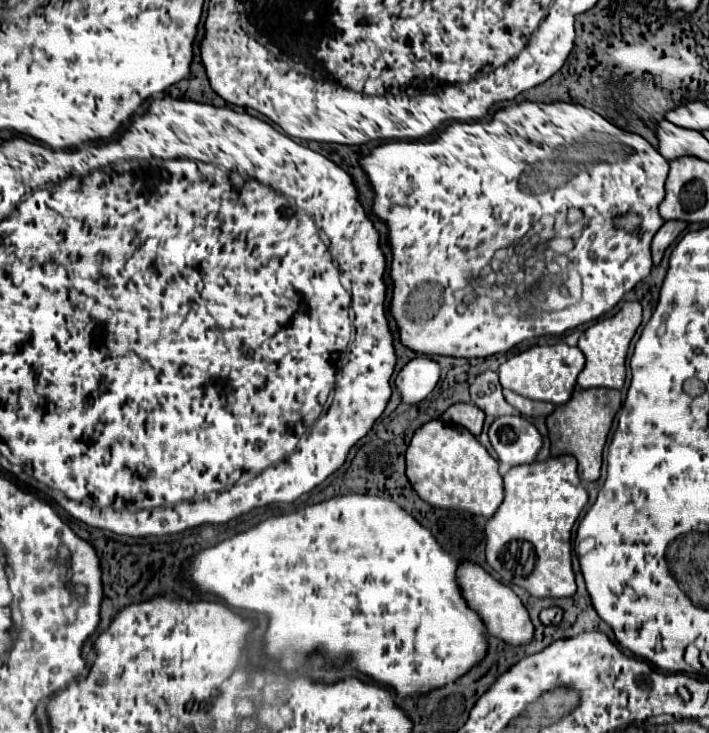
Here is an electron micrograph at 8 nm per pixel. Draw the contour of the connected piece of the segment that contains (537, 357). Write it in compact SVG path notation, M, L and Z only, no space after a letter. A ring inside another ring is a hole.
M564 342L560 344L546 344L546 346L532 346L512 358L508 358L498 374L500 374L500 384L524 398L530 400L542 400L542 402L552 402L556 406L566 404L570 400L572 388L576 384L576 376L584 368L584 354L576 346L568 346Z

